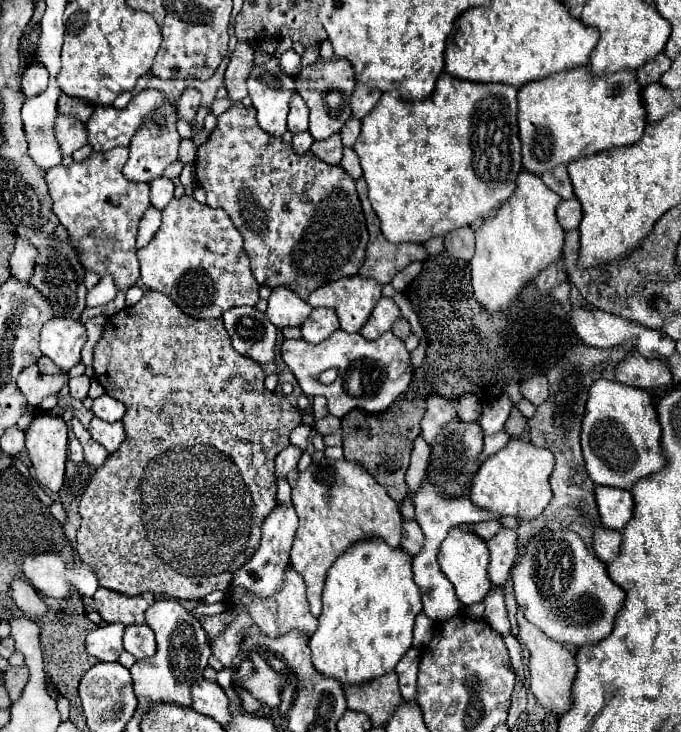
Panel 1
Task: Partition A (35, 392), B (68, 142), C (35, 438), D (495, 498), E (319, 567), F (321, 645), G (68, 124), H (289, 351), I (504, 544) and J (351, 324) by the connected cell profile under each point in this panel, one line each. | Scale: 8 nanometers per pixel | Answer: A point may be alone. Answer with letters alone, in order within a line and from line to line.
A
B G
C
D
E
F
H
I
J

